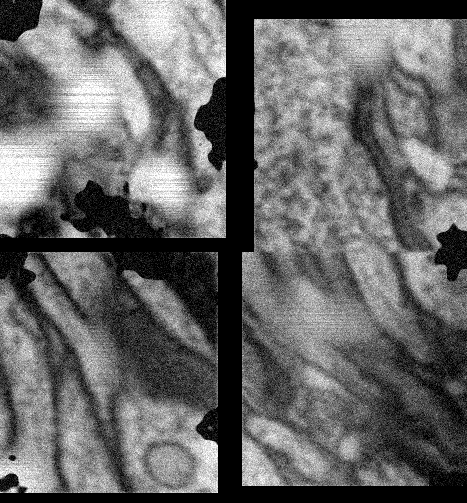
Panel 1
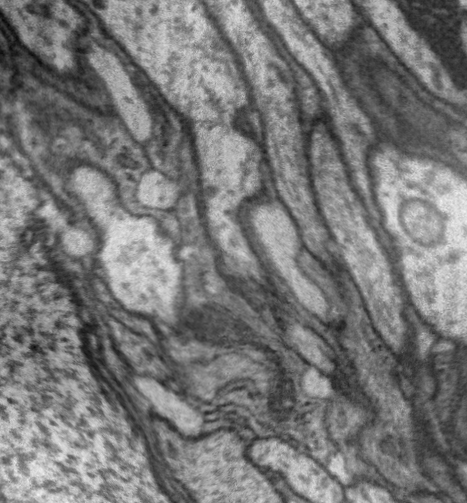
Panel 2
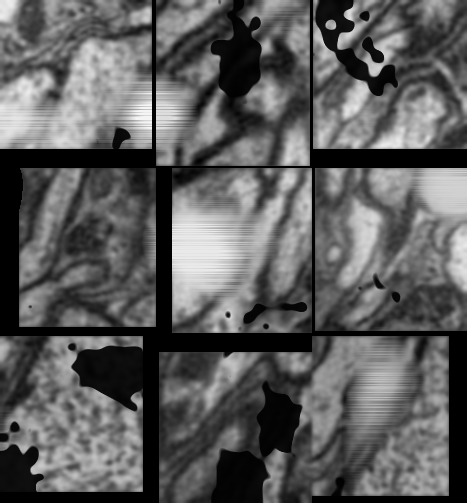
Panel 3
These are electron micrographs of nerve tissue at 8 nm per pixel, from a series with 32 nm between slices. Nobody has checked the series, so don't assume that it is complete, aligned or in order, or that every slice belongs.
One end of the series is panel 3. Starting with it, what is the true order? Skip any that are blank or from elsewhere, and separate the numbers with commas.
3, 2, 1

